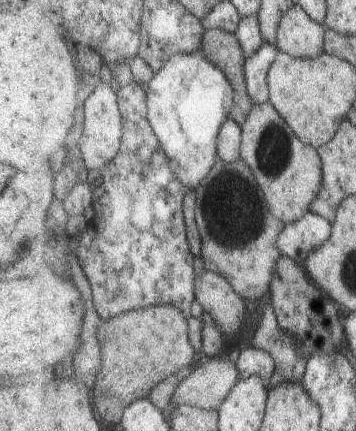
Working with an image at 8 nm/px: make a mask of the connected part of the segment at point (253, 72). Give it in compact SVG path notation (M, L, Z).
M266 42L261 52L257 52L255 56L249 58L249 62L247 62L248 87L255 102L272 102L270 72L281 51L280 46Z

